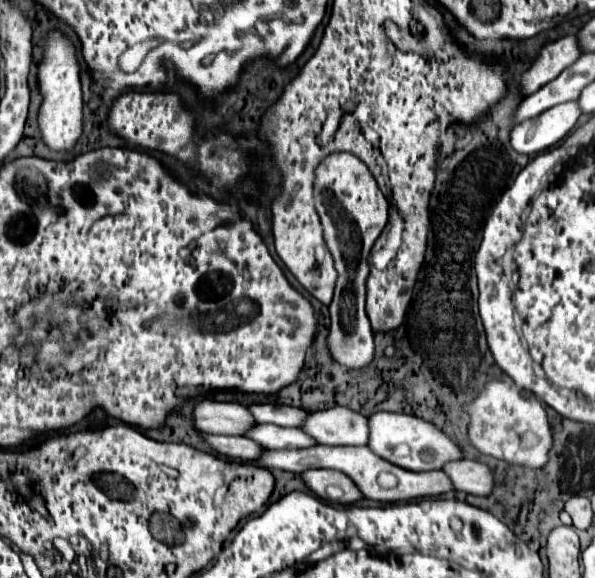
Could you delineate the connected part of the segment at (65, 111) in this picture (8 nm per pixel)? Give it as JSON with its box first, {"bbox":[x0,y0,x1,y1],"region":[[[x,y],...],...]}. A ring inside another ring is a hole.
{"bbox":[39,31,81,151],"region":[[[51,31],[45,41],[45,57],[39,65],[39,87],[43,93],[43,105],[39,111],[39,127],[43,141],[55,151],[71,149],[81,137],[81,83],[79,83],[79,63],[75,57],[75,47],[65,35]]]}

